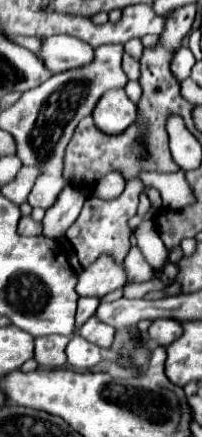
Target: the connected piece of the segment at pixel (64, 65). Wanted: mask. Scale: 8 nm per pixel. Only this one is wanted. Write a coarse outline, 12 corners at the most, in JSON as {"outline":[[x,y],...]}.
{"outline":[[70,35],[42,39],[52,73],[88,65],[94,49]]}

